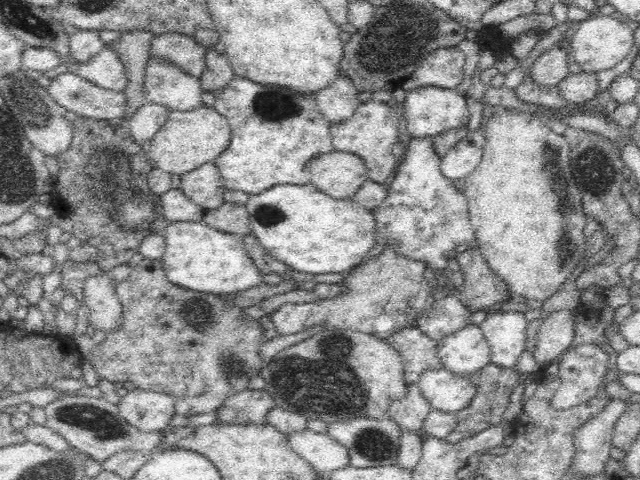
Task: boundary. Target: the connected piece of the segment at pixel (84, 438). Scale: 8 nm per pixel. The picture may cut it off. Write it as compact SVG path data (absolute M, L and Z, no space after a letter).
M68 394L56 399L44 408L47 427L59 434L71 448L77 449L95 462L103 462L107 457L119 451L137 451L148 458L157 451L157 445L163 438L163 432L141 432L128 424L118 412L118 406L102 398L88 398L77 394Z

